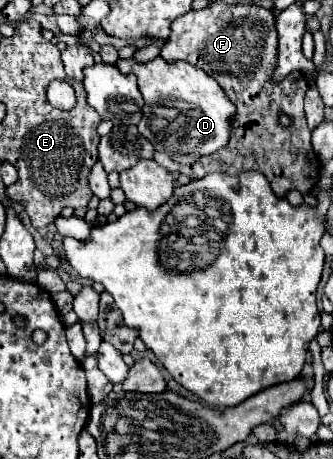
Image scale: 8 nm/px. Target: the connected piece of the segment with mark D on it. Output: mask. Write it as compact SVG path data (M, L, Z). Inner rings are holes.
M155 57L147 63L139 63L135 59L125 59L125 61L119 59L117 65L119 67L129 65L129 71L139 79L139 91L147 107L143 107L143 119L137 127L139 127L139 133L153 143L155 151L167 153L177 163L193 165L199 157L211 155L223 145L227 145L229 117L235 113L235 105L227 99L227 95L211 75L203 73L201 69L193 67L187 61L167 63L163 57ZM171 97L183 99L189 103L189 111L183 111L185 121L177 129L169 129L171 121L175 119L167 119L159 115L161 107L167 107L165 101Z

